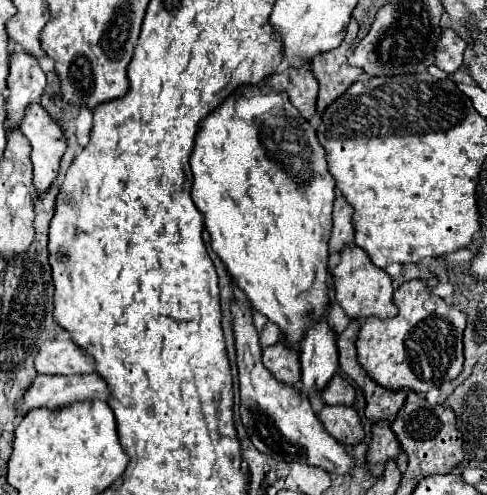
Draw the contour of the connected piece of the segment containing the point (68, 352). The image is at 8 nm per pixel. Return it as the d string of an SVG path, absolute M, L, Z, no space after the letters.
M62 330L54 339L40 346L34 360L34 368L38 374L90 374L94 372L94 362L90 362L90 358L86 358L86 354L82 354L82 350L74 346L70 333Z

